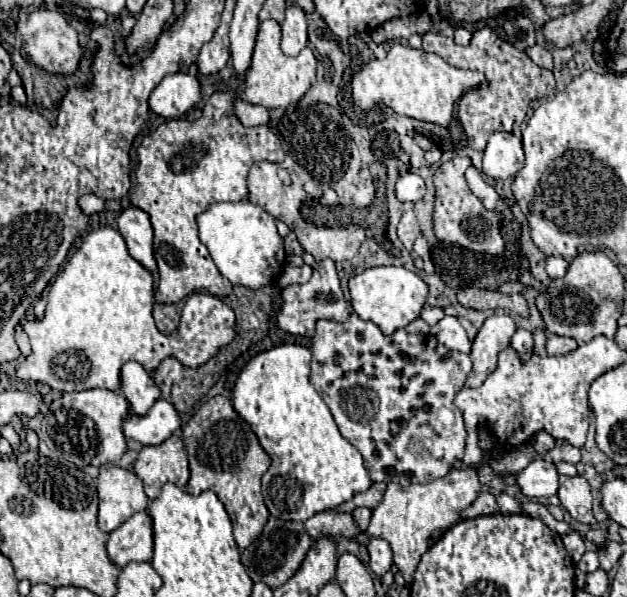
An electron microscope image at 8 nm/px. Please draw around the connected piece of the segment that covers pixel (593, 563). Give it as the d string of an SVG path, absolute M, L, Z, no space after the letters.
M587 549L587 551L585 551L585 555L581 557L581 561L577 563L577 567L579 567L581 571L585 571L585 573L595 571L595 569L599 567L599 557L597 557L597 551L595 551L595 549Z

